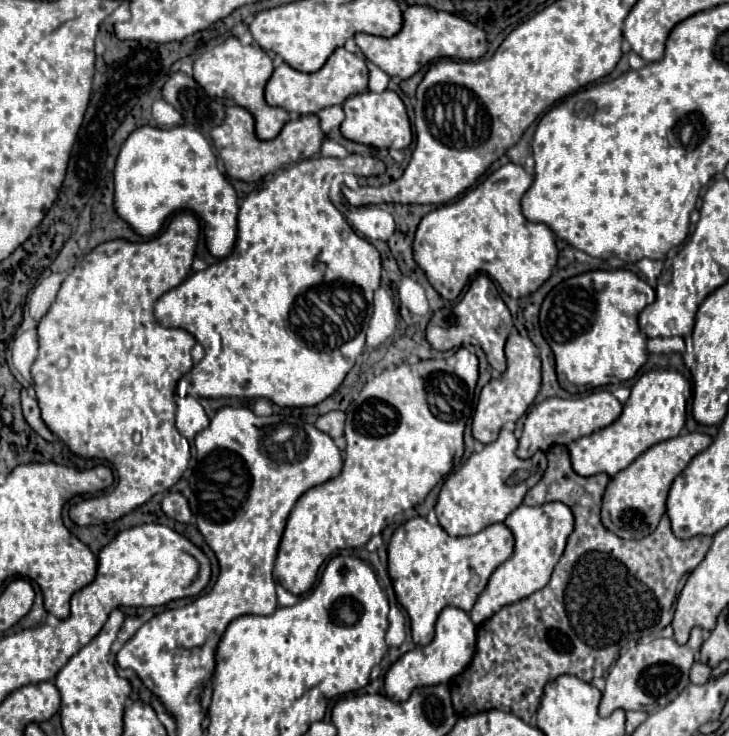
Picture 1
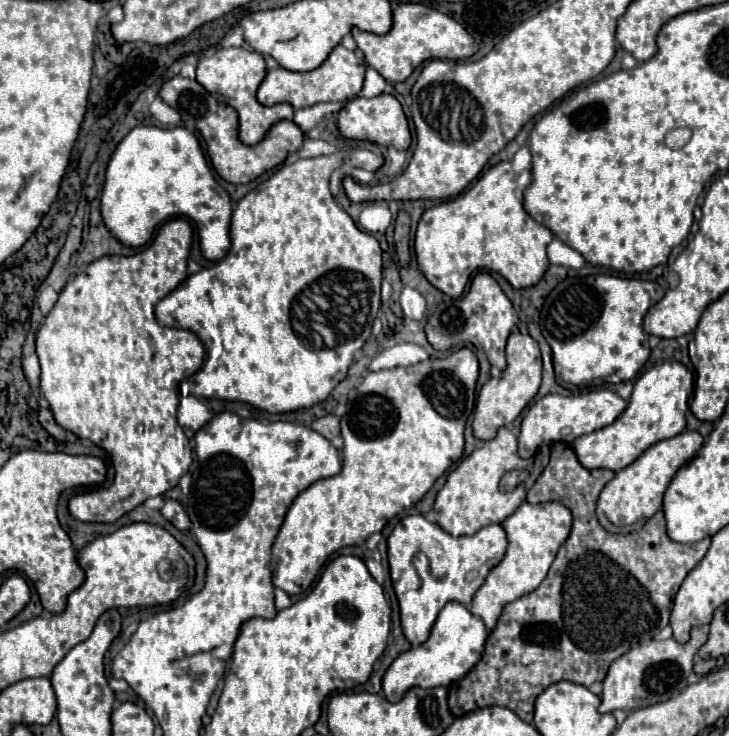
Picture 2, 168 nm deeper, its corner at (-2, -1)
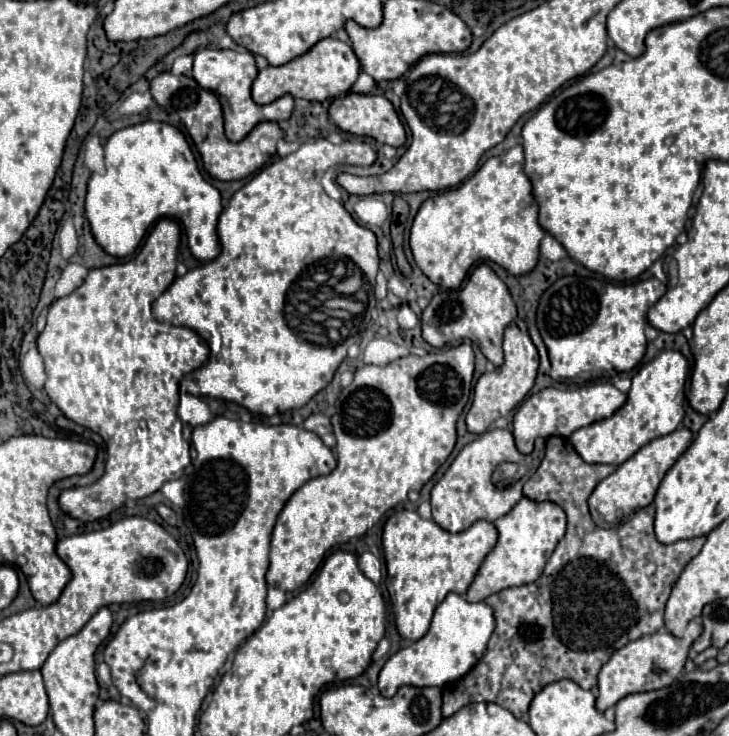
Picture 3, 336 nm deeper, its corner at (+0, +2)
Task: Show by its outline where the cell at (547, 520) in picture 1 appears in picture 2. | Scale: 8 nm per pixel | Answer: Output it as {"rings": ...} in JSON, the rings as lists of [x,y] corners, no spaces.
{"rings":[[[524,502],[512,516],[508,516],[502,522],[502,528],[508,534],[506,556],[498,566],[492,568],[486,582],[474,594],[474,600],[470,604],[470,612],[484,622],[486,630],[492,630],[496,626],[496,618],[500,616],[504,604],[518,600],[520,596],[536,590],[540,582],[546,578],[558,548],[564,544],[564,540],[570,534],[572,514],[560,502],[546,502],[536,506]]]}

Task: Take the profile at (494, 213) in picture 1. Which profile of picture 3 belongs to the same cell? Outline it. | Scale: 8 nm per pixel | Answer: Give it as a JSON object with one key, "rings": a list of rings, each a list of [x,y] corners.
{"rings":[[[490,157],[484,165],[466,179],[458,189],[446,189],[430,199],[426,199],[412,223],[410,229],[410,247],[416,265],[422,273],[436,285],[444,289],[458,289],[464,281],[472,263],[490,259],[504,267],[512,275],[524,275],[532,271],[538,263],[540,241],[544,237],[544,229],[538,223],[538,201],[532,195],[530,179],[524,175],[522,165],[508,167],[502,157]]]}

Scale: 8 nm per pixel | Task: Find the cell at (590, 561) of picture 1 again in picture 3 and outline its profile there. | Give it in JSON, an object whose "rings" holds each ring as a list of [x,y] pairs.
{"rings":[[[550,437],[546,441],[546,455],[536,473],[524,483],[524,497],[560,505],[568,515],[566,535],[554,549],[544,573],[536,581],[502,589],[484,599],[484,603],[488,603],[496,613],[496,631],[476,667],[462,679],[448,683],[442,689],[444,717],[454,715],[470,703],[492,701],[512,711],[518,719],[524,719],[528,715],[532,697],[548,683],[572,679],[582,689],[592,689],[596,687],[596,677],[602,665],[612,657],[614,651],[622,649],[630,641],[636,641],[638,637],[656,633],[664,625],[664,607],[670,597],[670,589],[688,561],[700,553],[706,539],[696,537],[688,541],[676,541],[672,545],[658,543],[654,535],[654,505],[638,509],[624,525],[616,529],[596,527],[588,513],[586,501],[598,481],[608,477],[614,469],[614,465],[590,465],[582,461],[582,457],[578,457],[570,441],[564,437]]]}

